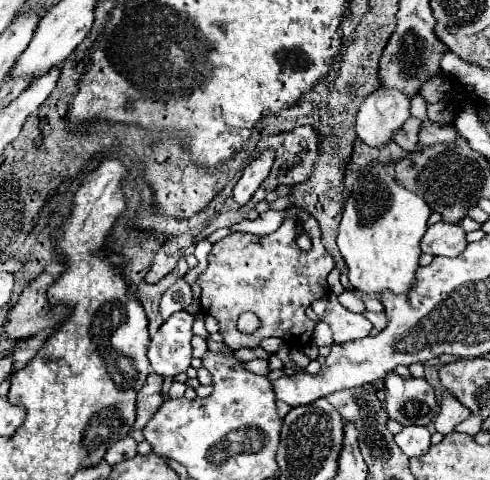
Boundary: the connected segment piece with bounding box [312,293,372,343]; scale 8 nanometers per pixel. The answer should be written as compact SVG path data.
M332 293L314 301L312 309L320 321L330 325L336 343L346 343L346 341L354 341L354 339L362 339L362 337L370 335L372 323L364 315L346 311L336 301L336 295L332 295Z

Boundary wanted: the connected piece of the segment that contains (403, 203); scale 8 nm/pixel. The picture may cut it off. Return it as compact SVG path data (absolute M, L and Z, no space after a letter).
M372 165L360 177L348 175L346 187L350 189L344 215L338 229L338 249L346 261L348 277L354 289L382 297L384 291L396 295L410 293L420 267L420 239L424 237L430 209L424 199L412 191L400 189L394 179L392 165Z

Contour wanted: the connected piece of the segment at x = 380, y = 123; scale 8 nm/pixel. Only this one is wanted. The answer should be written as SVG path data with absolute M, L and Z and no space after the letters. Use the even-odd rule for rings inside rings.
M378 87L362 105L356 119L356 133L368 147L380 147L394 139L410 117L410 99L396 89Z

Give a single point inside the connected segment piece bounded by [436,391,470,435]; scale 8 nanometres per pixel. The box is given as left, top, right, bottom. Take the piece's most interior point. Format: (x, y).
(452, 412)

